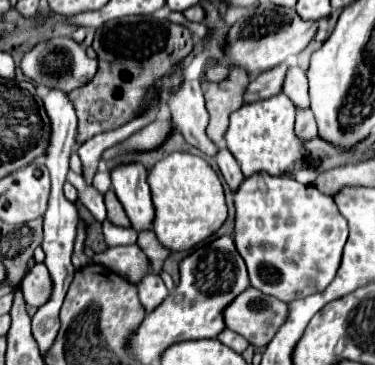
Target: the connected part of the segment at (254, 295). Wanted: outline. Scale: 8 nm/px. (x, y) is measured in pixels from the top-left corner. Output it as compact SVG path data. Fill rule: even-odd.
M250 287L224 311L224 319L228 329L246 337L250 345L262 349L288 319L288 303Z

